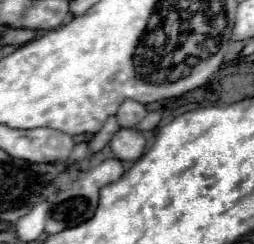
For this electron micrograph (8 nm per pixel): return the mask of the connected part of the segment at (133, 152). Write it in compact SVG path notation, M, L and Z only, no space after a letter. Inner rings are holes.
M120 129L112 143L110 143L114 155L120 159L120 161L136 161L142 153L144 153L144 147L146 147L146 139L140 131L136 129Z

